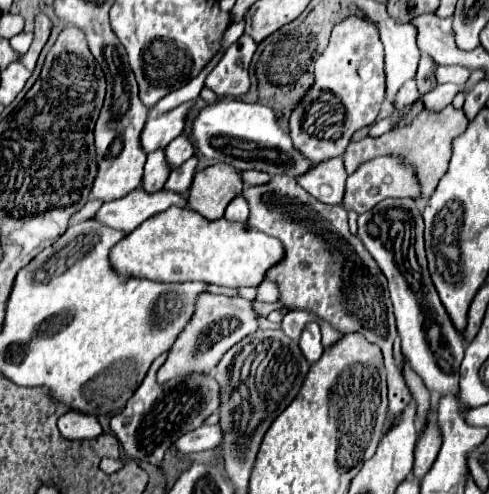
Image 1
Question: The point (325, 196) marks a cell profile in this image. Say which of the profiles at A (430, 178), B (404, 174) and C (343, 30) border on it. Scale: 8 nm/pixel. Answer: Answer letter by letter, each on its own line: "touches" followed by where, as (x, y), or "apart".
A: touches (344, 166)
B: touches (344, 189)
C: touches (327, 159)

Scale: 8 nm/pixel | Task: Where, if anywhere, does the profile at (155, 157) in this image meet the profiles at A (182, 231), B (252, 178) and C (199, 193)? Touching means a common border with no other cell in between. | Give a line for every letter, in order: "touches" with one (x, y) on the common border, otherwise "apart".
A: apart
B: apart
C: apart

